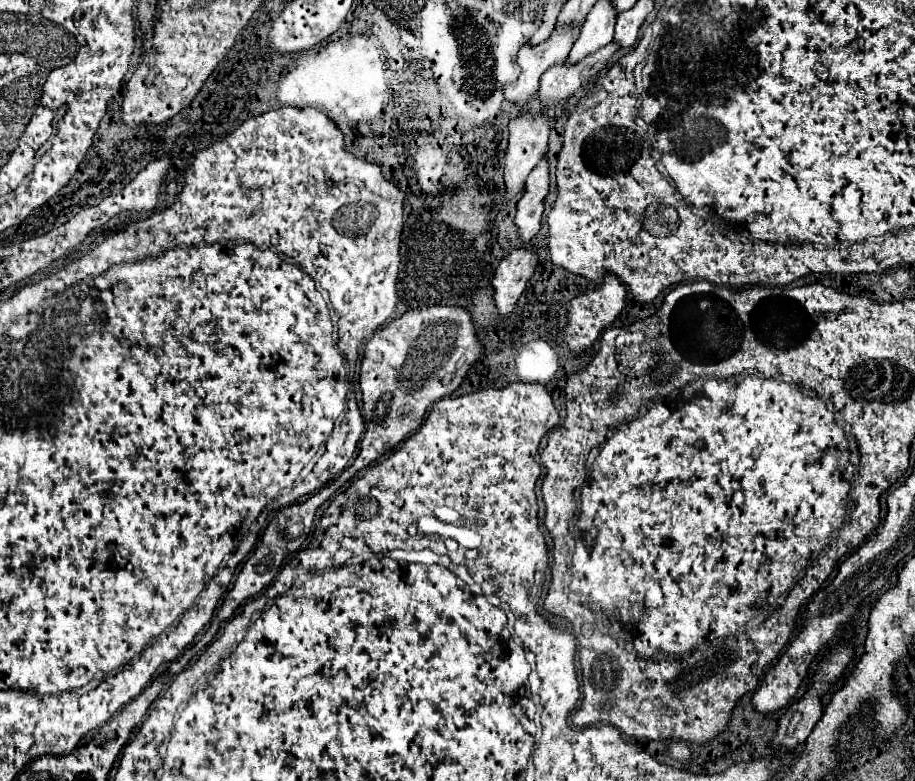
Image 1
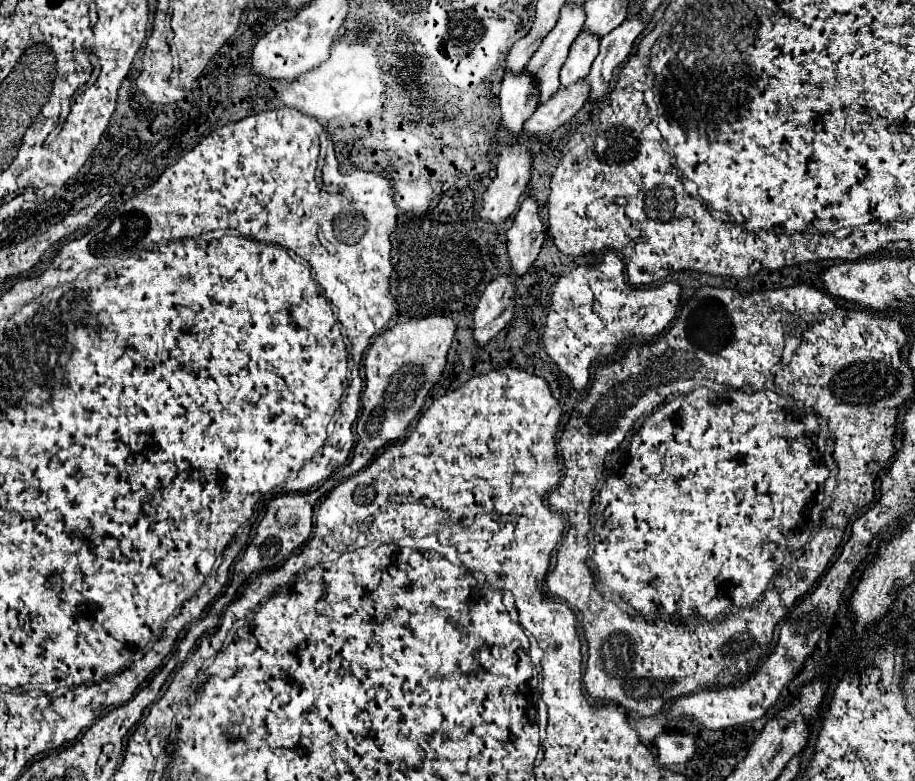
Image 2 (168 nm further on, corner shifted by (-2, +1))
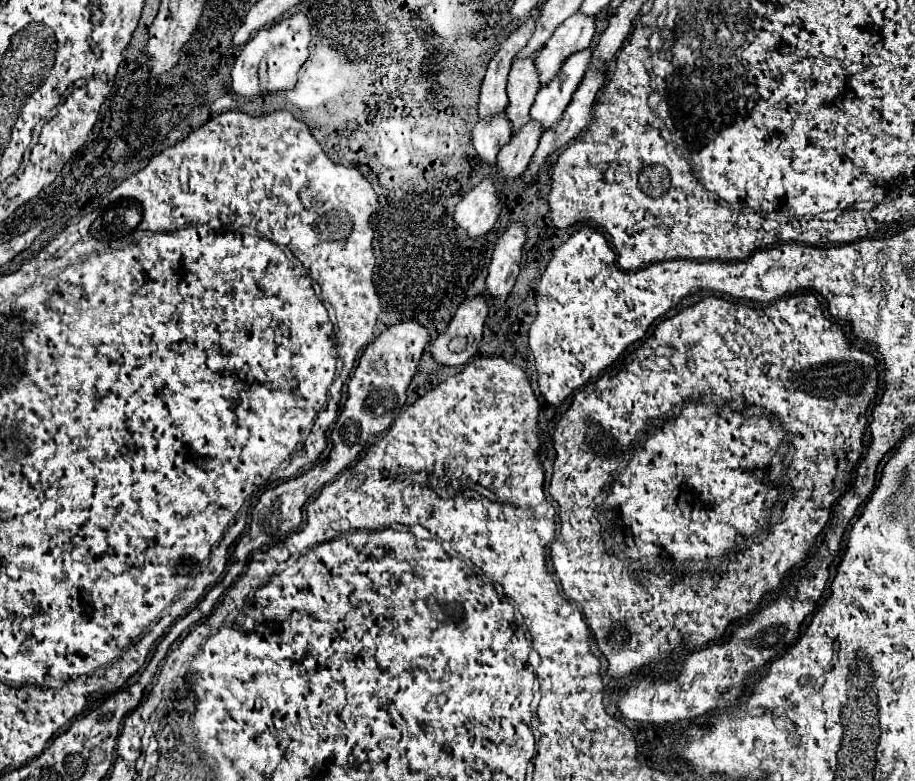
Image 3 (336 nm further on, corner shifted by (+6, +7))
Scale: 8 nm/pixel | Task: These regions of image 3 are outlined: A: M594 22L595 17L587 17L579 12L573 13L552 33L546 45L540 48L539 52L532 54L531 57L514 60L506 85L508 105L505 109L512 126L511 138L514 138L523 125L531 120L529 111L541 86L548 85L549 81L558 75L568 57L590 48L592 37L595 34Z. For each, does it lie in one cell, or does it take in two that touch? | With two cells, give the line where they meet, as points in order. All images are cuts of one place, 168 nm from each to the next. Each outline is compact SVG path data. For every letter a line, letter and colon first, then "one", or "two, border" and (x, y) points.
A: two, border (537, 53), (533, 59), (533, 65), (540, 86)

